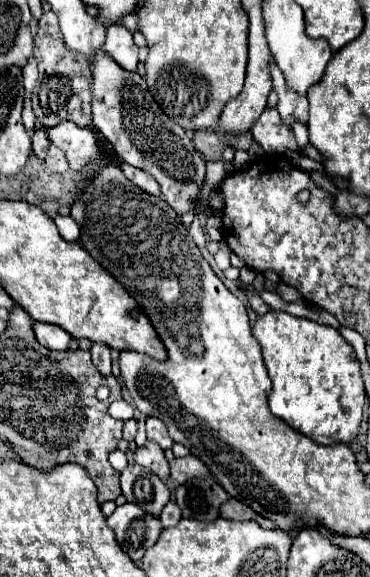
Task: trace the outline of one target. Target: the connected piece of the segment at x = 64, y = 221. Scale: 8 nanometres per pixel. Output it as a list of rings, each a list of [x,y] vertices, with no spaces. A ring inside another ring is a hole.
[[[56,216],[54,222],[56,222],[62,238],[66,238],[66,240],[70,240],[70,242],[72,242],[72,240],[78,240],[80,228],[78,228],[78,224],[76,224],[70,216]]]

